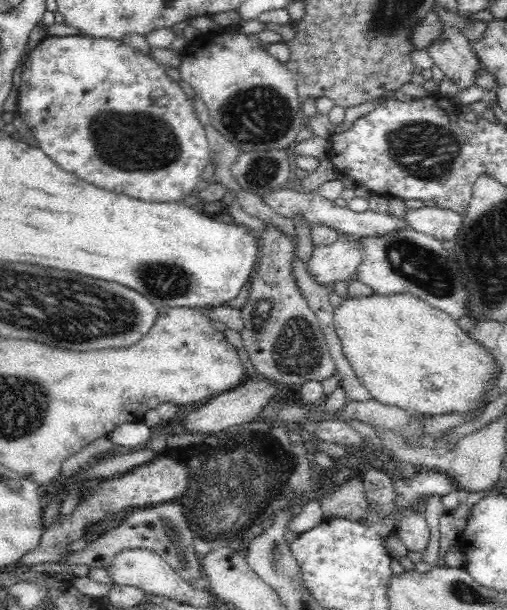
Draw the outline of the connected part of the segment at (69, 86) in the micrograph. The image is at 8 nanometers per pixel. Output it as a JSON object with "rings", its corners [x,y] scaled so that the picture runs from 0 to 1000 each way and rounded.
{"rings":[[[150,56],[83,59],[45,107],[41,128],[39,144],[34,146],[34,187],[47,197],[55,213],[75,231],[77,241],[138,285],[166,292],[166,298],[189,298],[189,305],[205,311],[237,311],[237,318],[280,326],[284,331],[359,328],[389,308],[387,300],[396,293],[398,279],[416,257],[404,208],[387,195],[379,164],[369,159],[357,141],[329,123],[329,110],[312,103],[308,97],[245,74],[243,69],[231,70],[221,62],[178,62],[172,57]]]}

